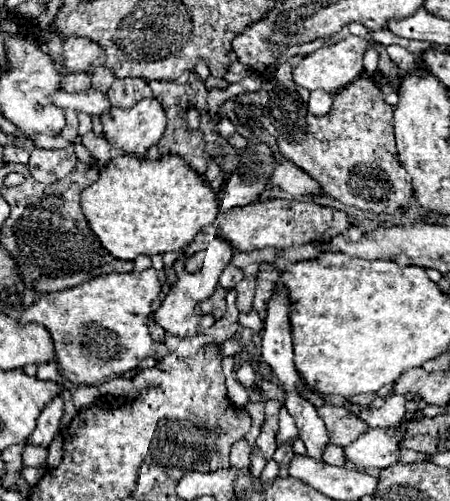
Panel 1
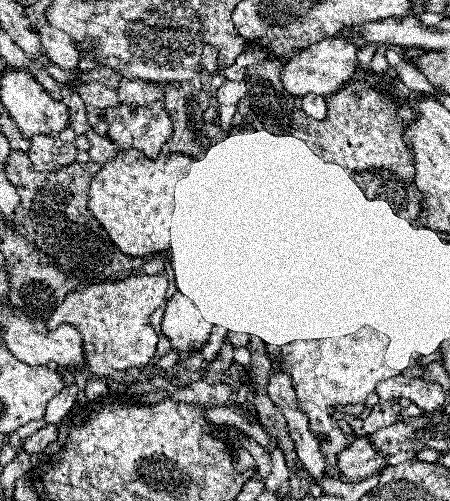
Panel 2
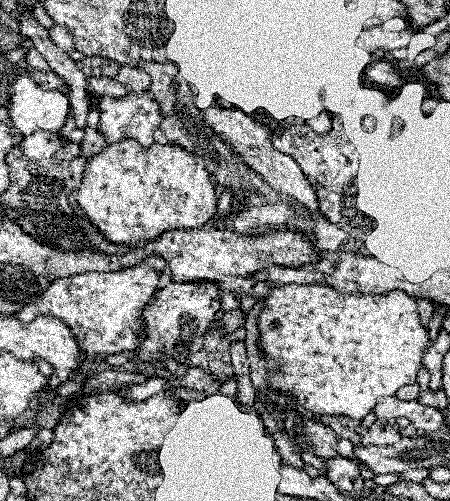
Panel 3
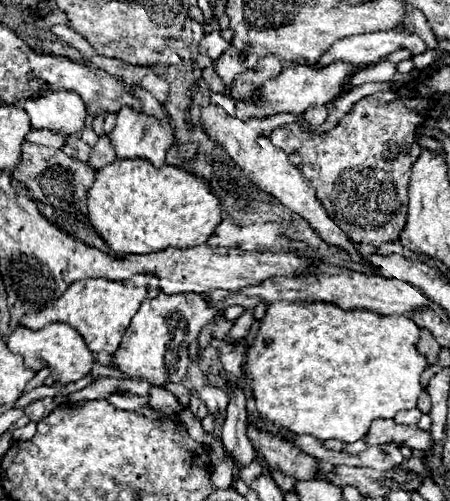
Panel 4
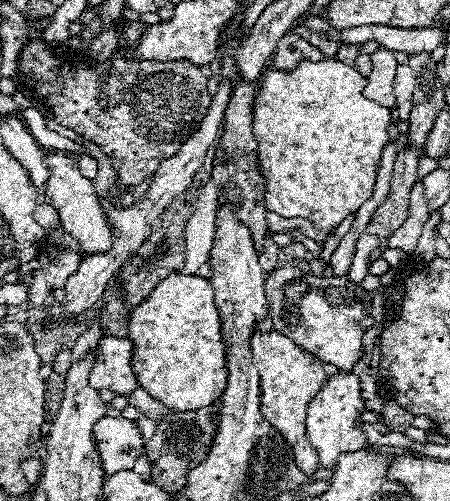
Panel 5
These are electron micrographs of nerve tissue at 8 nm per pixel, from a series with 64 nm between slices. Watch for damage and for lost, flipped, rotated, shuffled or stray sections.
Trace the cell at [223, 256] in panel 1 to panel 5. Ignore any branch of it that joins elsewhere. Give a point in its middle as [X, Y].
[325, 314]

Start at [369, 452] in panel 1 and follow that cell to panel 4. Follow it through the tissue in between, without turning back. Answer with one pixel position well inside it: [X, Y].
[324, 500]

